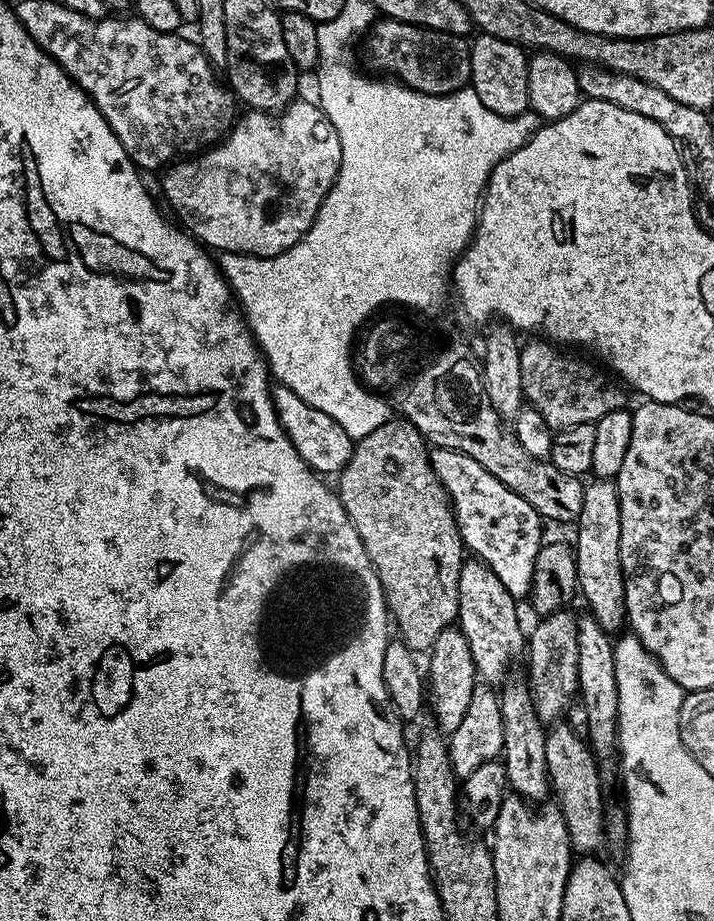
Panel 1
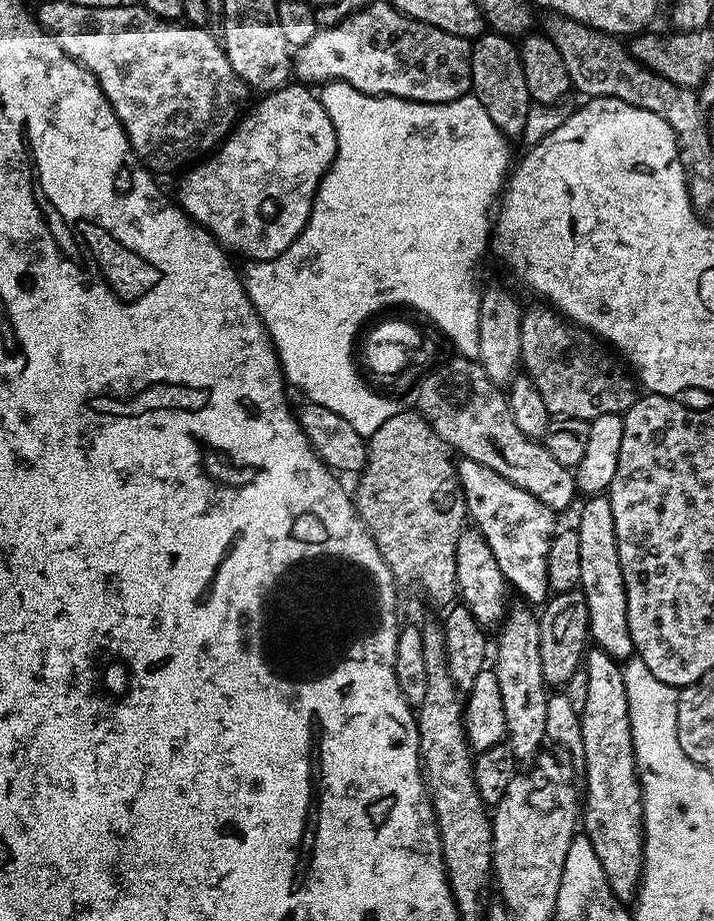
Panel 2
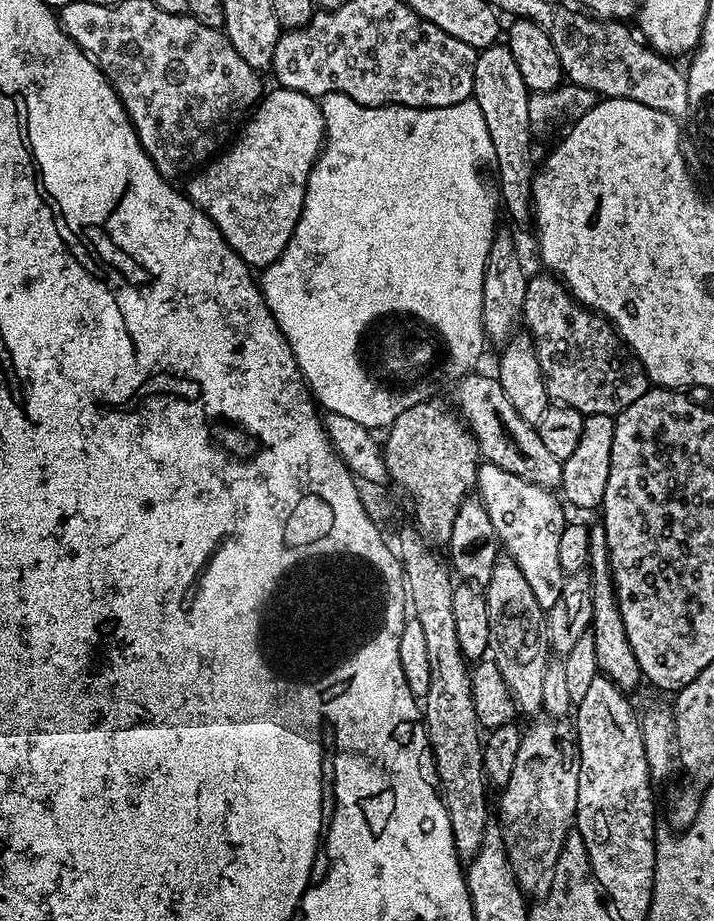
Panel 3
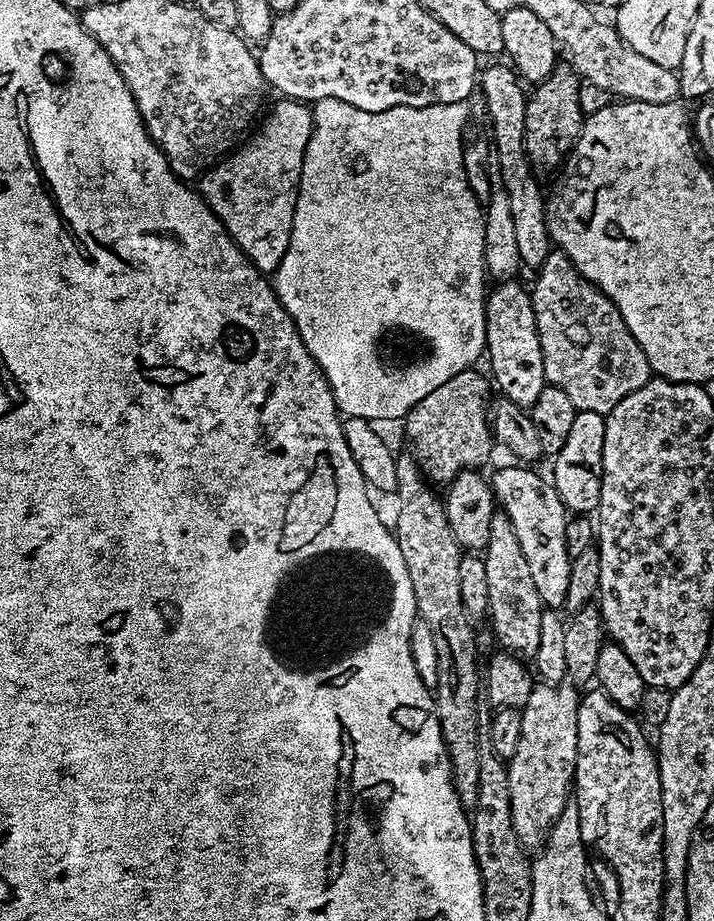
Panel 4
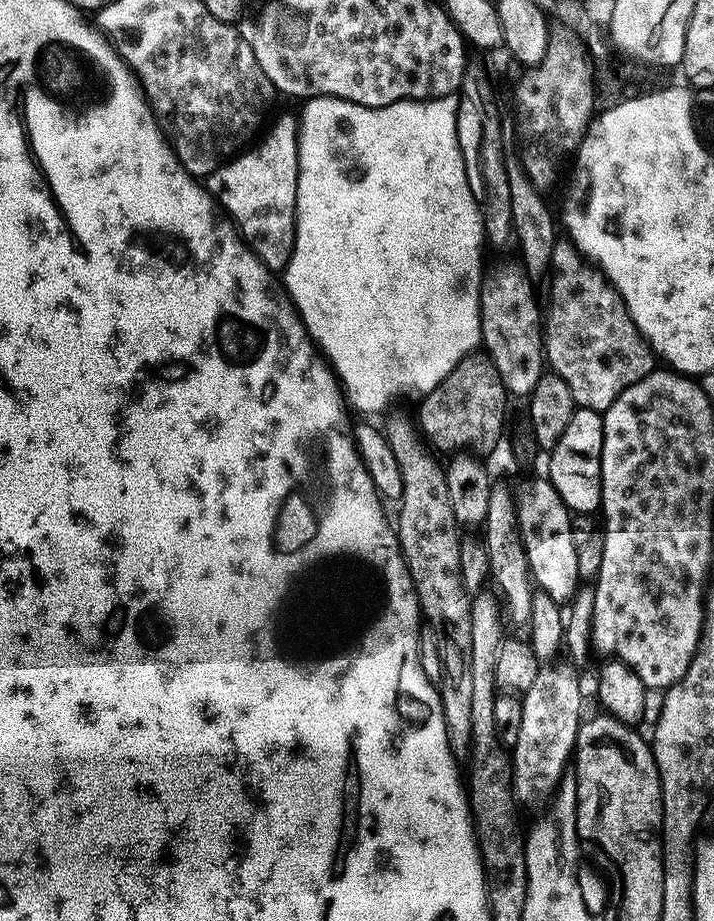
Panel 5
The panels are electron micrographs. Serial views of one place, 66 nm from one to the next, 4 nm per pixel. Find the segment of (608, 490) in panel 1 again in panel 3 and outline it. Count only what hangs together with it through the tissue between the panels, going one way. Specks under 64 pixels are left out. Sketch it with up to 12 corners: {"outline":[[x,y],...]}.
{"outline":[[593,523],[597,666],[626,694],[642,684],[612,581],[603,523]]}

